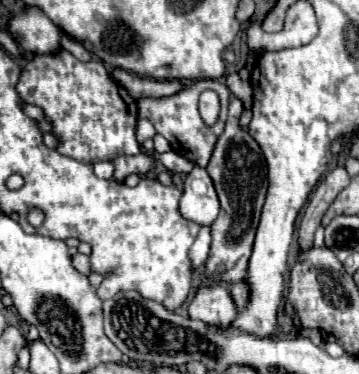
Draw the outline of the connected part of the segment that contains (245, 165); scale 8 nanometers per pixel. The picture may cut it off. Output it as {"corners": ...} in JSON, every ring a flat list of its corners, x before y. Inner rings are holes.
{"corners":[[234,98,230,102,226,128,218,138,214,154,206,166,220,198,220,214,212,224,212,246,206,262,206,276,220,278,224,282,238,282,244,278,268,190,268,170,264,154,256,140,246,130,242,130,238,122,242,110,242,102]]}

